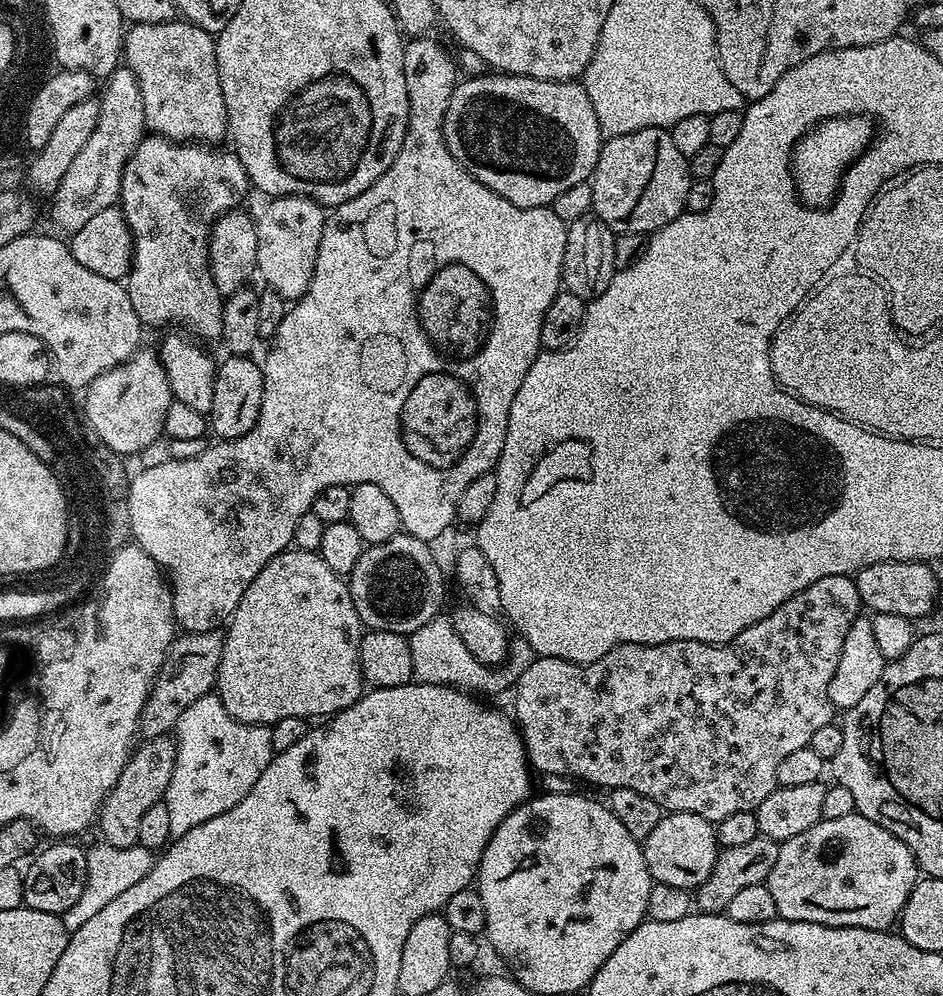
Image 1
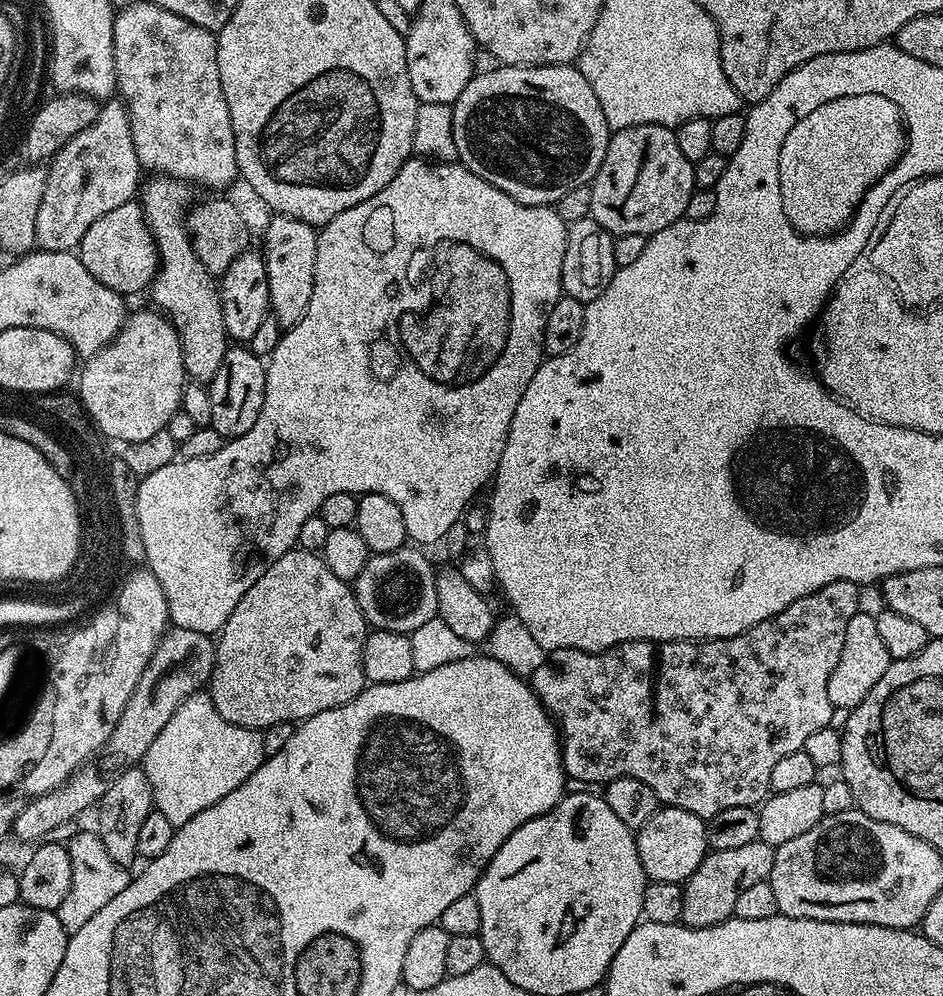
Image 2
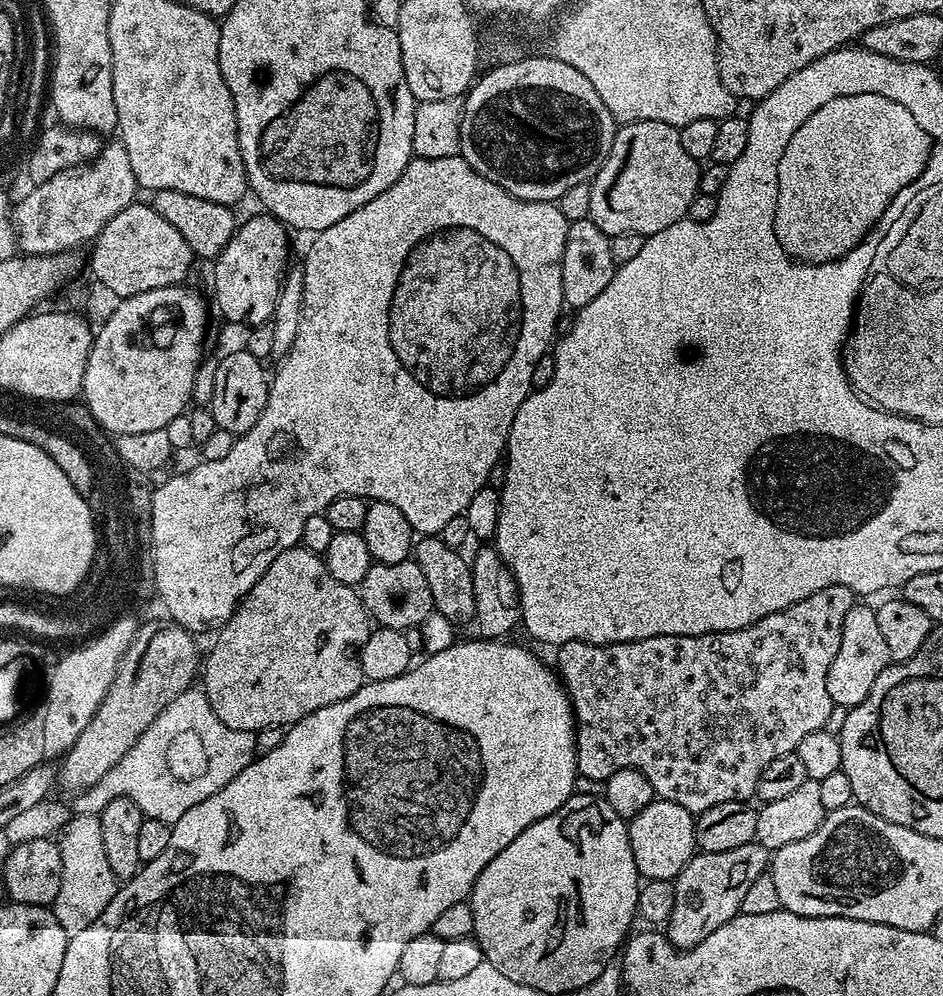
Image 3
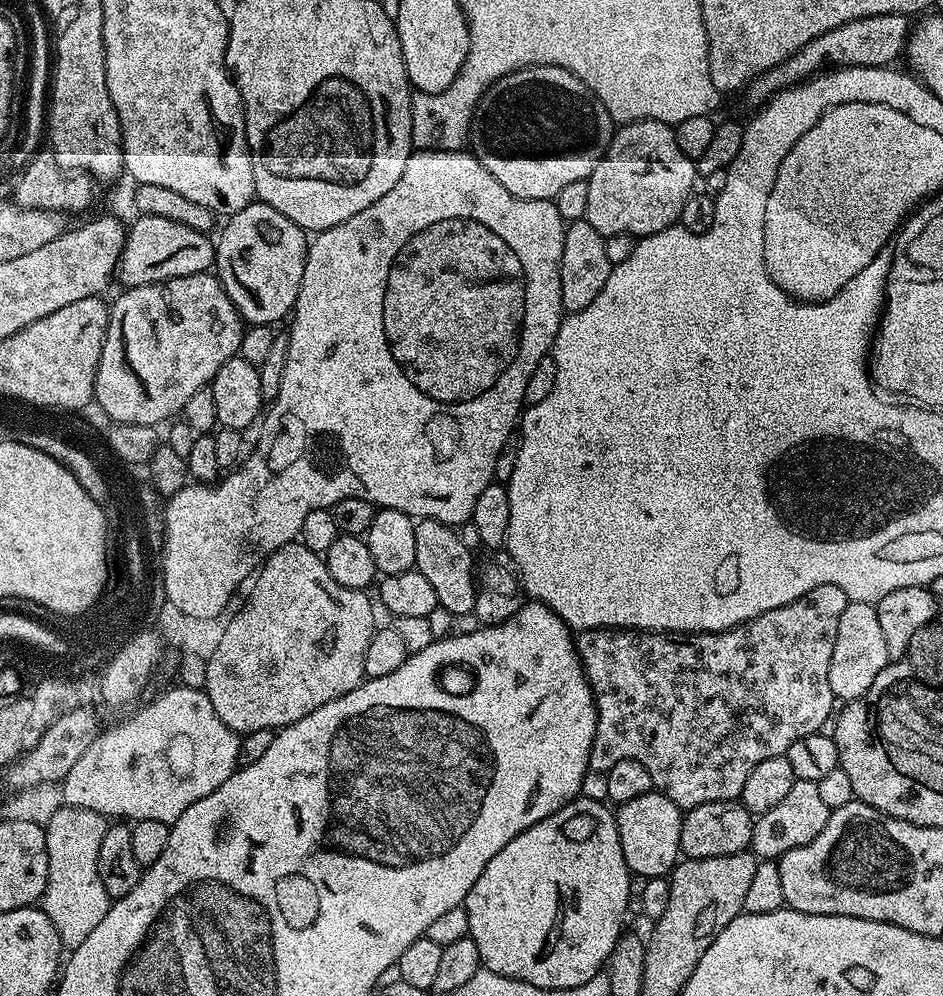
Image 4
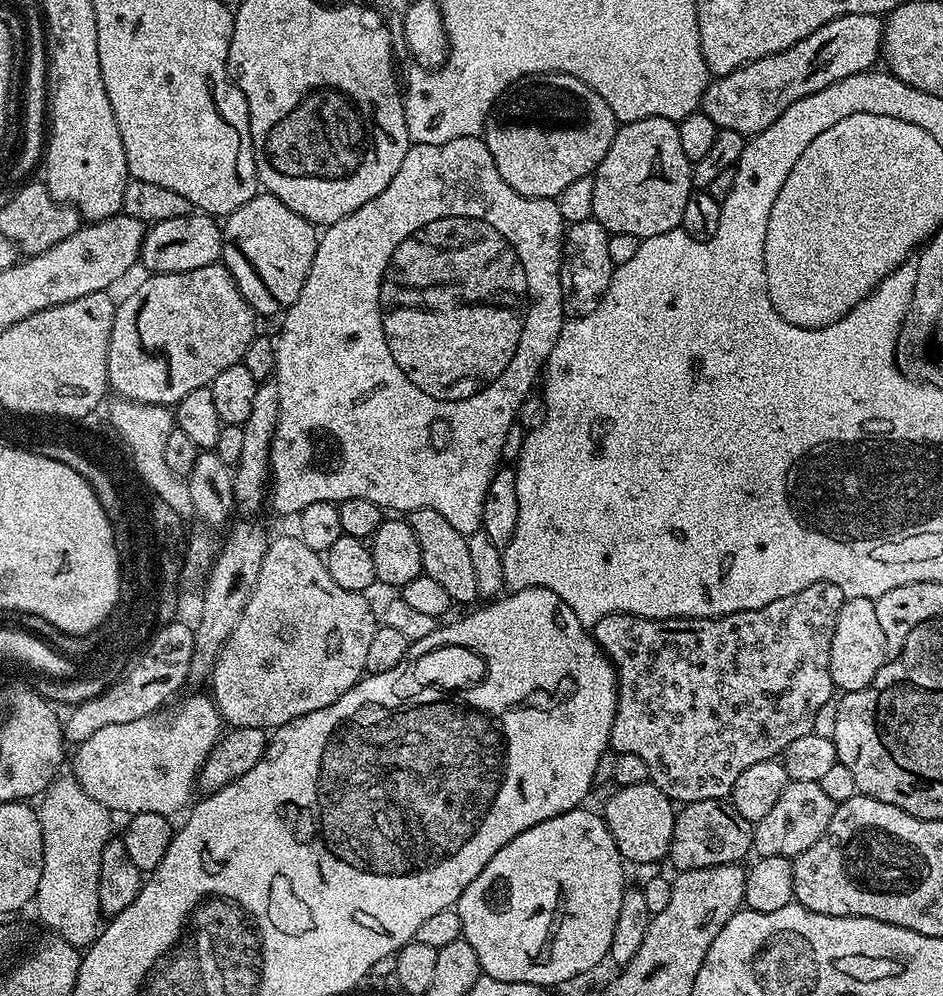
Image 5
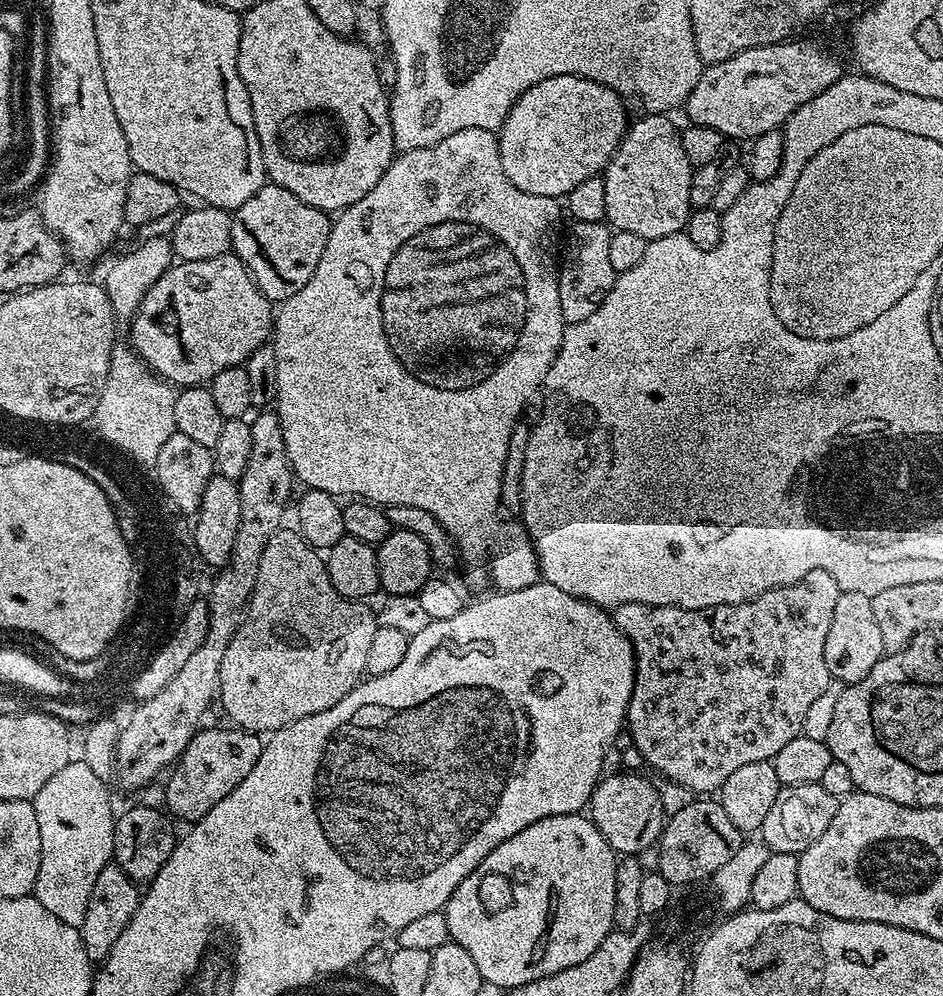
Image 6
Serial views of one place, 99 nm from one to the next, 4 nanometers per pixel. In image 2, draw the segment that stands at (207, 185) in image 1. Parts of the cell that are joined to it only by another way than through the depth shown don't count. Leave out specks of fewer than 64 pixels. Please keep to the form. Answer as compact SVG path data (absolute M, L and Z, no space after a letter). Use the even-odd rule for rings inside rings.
M163 174L148 179L139 189L138 203L144 210L144 221L156 239L156 253L160 255L160 266L150 285L152 300L156 303L153 305L167 316L180 335L187 379L207 386L211 384L218 366L222 366L222 358L230 347L230 337L222 318L217 277L211 276L206 266L198 262L198 254L194 254L194 246L188 236L186 213L193 203L193 189L185 181L173 180Z

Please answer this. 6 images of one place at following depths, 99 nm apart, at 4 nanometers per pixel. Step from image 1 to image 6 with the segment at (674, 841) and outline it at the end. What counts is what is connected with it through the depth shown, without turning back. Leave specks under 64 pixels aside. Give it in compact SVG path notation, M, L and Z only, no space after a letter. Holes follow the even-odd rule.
M621 771L621 776L605 775L592 789L590 819L617 854L641 854L660 839L666 813L660 801L659 787L651 784L644 774Z

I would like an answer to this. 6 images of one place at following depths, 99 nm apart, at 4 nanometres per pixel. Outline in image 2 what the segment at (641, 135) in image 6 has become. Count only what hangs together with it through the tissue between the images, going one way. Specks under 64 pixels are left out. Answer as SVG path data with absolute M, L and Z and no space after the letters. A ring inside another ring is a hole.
M643 124L642 126L630 126L629 128L613 131L608 138L606 158L602 158L602 166L596 172L596 176L592 179L590 187L592 190L592 210L590 215L606 231L612 233L613 237L618 237L622 234L642 234L643 236L650 237L658 230L666 230L666 226L670 226L675 220L681 219L684 216L686 202L690 202L693 192L697 191L692 164L682 155L682 149L678 147L678 138L675 131L661 124Z

